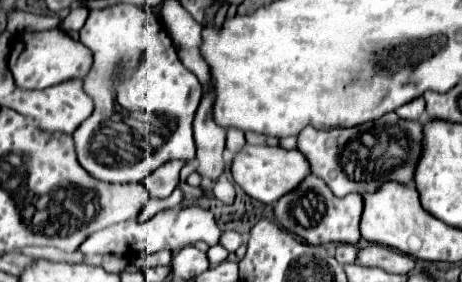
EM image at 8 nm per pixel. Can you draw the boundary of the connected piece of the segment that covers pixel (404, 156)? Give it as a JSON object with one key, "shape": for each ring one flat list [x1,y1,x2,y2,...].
{"shape":[[389,112,379,120,353,128,315,130,313,126,305,126,297,134,297,150,307,158,311,174,319,176,335,196,375,192,377,186,389,180,413,182,413,172,421,156,421,122,403,120,395,112]]}

